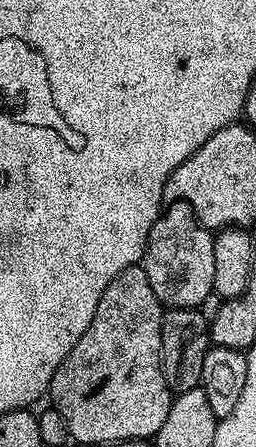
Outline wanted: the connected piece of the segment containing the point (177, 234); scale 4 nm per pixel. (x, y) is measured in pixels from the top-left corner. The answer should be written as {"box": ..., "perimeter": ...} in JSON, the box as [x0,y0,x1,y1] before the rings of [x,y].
{"box":[144,201,216,309],"perimeter":[[[183,201],[165,206],[146,241],[144,268],[152,291],[156,291],[163,306],[171,309],[198,309],[214,293],[216,255],[215,234],[199,225],[192,207]]]}

